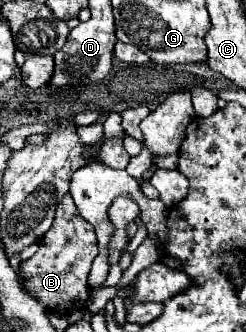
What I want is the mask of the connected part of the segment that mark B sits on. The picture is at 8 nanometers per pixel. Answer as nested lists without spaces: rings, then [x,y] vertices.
[[[67,194],[57,206],[53,226],[43,236],[37,254],[31,256],[29,260],[23,260],[19,266],[19,272],[23,276],[25,288],[49,312],[71,314],[77,308],[81,310],[87,306],[87,300],[89,300],[87,276],[95,256],[97,256],[95,230],[91,228],[91,224],[87,224],[87,220],[83,220],[83,216],[79,216],[79,212],[75,212],[75,202]]]

